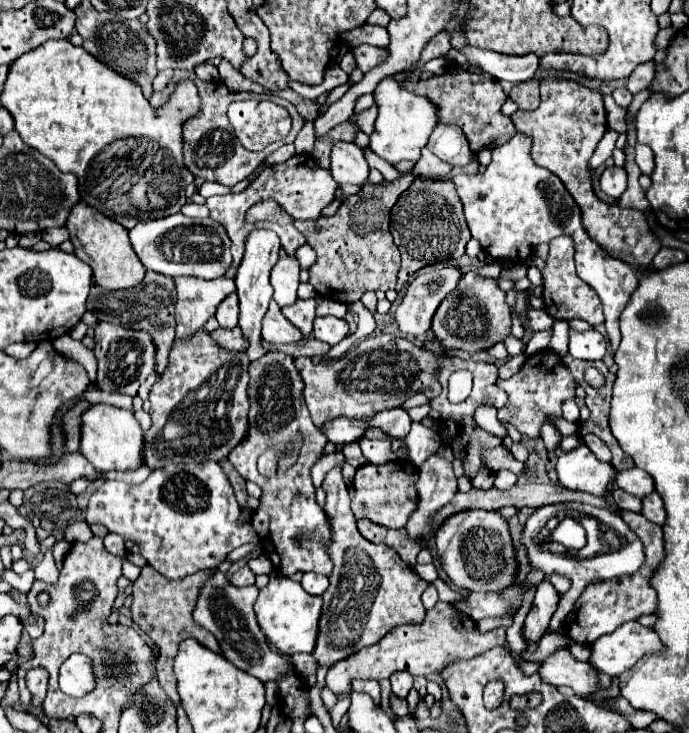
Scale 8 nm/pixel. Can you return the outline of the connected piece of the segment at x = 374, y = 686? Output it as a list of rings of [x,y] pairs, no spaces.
[[[353,681],[353,691],[369,693],[377,705],[381,703],[381,695],[379,695],[379,683],[377,683],[377,681]]]

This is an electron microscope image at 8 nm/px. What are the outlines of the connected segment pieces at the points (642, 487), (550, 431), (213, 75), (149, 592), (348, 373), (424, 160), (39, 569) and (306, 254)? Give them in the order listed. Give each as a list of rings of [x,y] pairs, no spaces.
[[[629,469],[629,471],[619,471],[617,475],[617,487],[625,489],[627,493],[635,495],[635,497],[647,497],[649,493],[655,493],[655,485],[653,479],[649,477],[649,473],[641,471],[641,469]]]
[[[545,423],[541,427],[541,439],[545,441],[545,449],[547,449],[547,453],[555,453],[555,449],[557,449],[557,445],[559,445],[559,441],[561,441],[561,433],[555,429],[555,427],[550,423]]]
[[[201,63],[195,67],[195,75],[201,79],[201,81],[219,81],[219,71],[213,63]]]
[[[145,565],[141,569],[139,579],[133,583],[133,605],[131,605],[133,623],[137,623],[141,627],[141,631],[145,631],[155,641],[155,645],[159,647],[157,679],[161,681],[161,687],[165,689],[167,697],[173,701],[173,707],[179,705],[179,697],[175,697],[177,689],[175,689],[175,675],[173,675],[173,657],[177,653],[177,643],[187,639],[187,637],[195,637],[199,643],[203,643],[211,651],[219,653],[217,639],[209,631],[195,625],[191,619],[191,611],[193,611],[197,595],[199,595],[199,585],[205,583],[203,577],[205,577],[205,571],[189,575],[185,579],[169,581],[167,577],[157,573],[151,565]]]
[[[369,337],[341,359],[313,365],[309,357],[297,357],[295,365],[305,381],[305,403],[311,413],[311,421],[321,429],[321,425],[325,425],[325,421],[333,421],[333,417],[369,419],[381,409],[401,407],[413,393],[425,393],[429,399],[437,397],[441,393],[437,369],[443,359],[443,355],[429,353],[429,349],[417,347],[407,339],[403,349],[397,347],[391,337]]]
[[[426,146],[421,150],[421,157],[409,173],[421,178],[439,179],[448,174],[453,167],[434,155]]]
[[[53,546],[44,554],[42,561],[34,568],[35,578],[46,583],[55,583],[59,576],[53,557]]]
[[[305,243],[303,247],[299,247],[299,249],[297,249],[295,257],[297,257],[297,261],[299,261],[299,265],[301,265],[301,269],[303,269],[303,271],[307,271],[307,269],[315,263],[315,251],[313,251],[307,243]]]

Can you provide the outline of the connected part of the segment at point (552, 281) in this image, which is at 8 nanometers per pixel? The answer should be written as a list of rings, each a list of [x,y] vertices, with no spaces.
[[[557,237],[549,243],[549,259],[547,267],[543,269],[543,301],[545,301],[545,311],[553,319],[583,319],[591,323],[593,327],[603,323],[603,305],[597,297],[597,293],[577,277],[575,273],[575,243],[571,237]]]

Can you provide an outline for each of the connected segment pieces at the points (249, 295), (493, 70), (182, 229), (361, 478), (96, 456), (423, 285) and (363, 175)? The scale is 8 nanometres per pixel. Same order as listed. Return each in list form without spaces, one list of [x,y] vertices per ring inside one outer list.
[[[253,231],[247,237],[245,255],[243,255],[241,267],[239,267],[237,277],[235,277],[237,297],[239,297],[239,305],[241,305],[239,315],[241,315],[241,319],[245,319],[245,321],[239,321],[239,327],[243,331],[243,337],[249,341],[247,357],[251,361],[265,355],[265,349],[261,345],[261,319],[263,319],[263,315],[265,315],[265,311],[269,307],[271,295],[273,295],[273,287],[269,283],[269,273],[275,267],[275,263],[279,261],[279,247],[281,247],[279,237],[273,231]]]
[[[467,47],[465,51],[451,49],[445,59],[457,65],[471,63],[473,67],[481,67],[483,71],[491,73],[495,79],[505,79],[511,83],[529,81],[535,77],[539,69],[539,57],[535,53],[527,53],[521,57],[509,57],[503,53],[495,53],[495,51]]]
[[[175,213],[157,221],[141,221],[129,231],[129,239],[143,267],[167,277],[185,275],[215,279],[221,277],[225,269],[231,265],[231,241],[225,235],[225,227],[217,225],[211,217],[191,219],[181,213]]]
[[[393,461],[385,465],[367,463],[359,467],[353,479],[355,497],[351,501],[351,509],[355,517],[357,519],[365,517],[389,529],[403,529],[411,511],[415,509],[415,501],[417,501],[415,481],[417,481],[417,467],[411,465],[409,461]]]
[[[97,403],[83,413],[79,451],[83,453],[85,459],[91,461],[91,465],[97,471],[135,471],[145,463],[143,449],[145,449],[143,429],[131,411]]]
[[[457,265],[441,267],[441,269],[427,269],[419,277],[415,277],[401,305],[395,311],[395,321],[401,333],[421,335],[431,329],[433,313],[437,311],[439,303],[457,289],[457,281],[461,279],[461,269]]]
[[[337,141],[330,154],[330,172],[339,185],[353,183],[365,185],[369,175],[369,165],[363,157],[361,147],[347,141]]]

